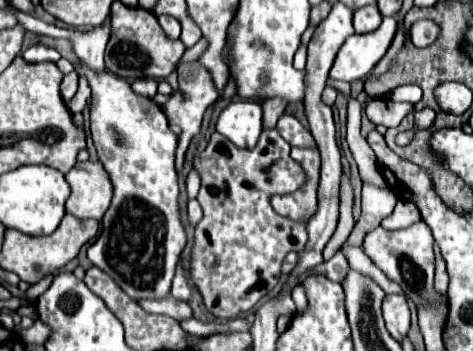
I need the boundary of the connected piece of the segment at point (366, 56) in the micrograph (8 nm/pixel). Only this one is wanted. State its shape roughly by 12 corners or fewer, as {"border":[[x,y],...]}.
{"border":[[396,18],[368,34],[352,34],[330,78],[354,82],[384,58]]}

